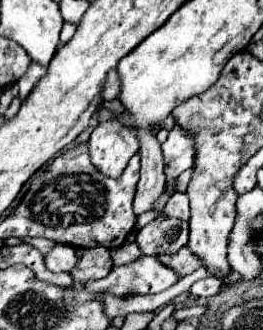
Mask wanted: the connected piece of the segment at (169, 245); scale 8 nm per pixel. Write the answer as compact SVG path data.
M163 219L151 221L137 233L137 245L145 255L163 255L177 253L189 241L189 223L181 219Z

